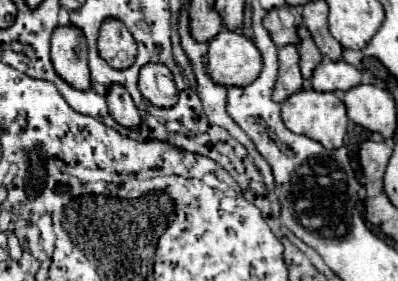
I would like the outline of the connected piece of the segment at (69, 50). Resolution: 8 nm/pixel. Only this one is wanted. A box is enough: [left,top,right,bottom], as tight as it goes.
[51,26,91,90]

